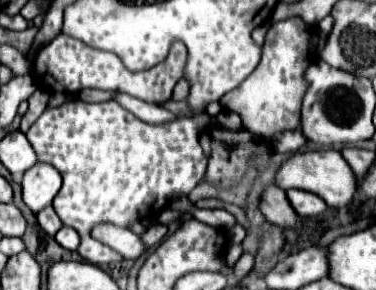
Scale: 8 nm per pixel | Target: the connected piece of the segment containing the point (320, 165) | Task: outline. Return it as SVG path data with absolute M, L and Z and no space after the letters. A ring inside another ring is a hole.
M308 150L302 154L294 154L278 168L274 182L276 182L276 186L280 186L284 190L298 188L298 190L318 194L328 204L328 208L334 208L334 210L348 206L356 192L354 172L338 150Z

